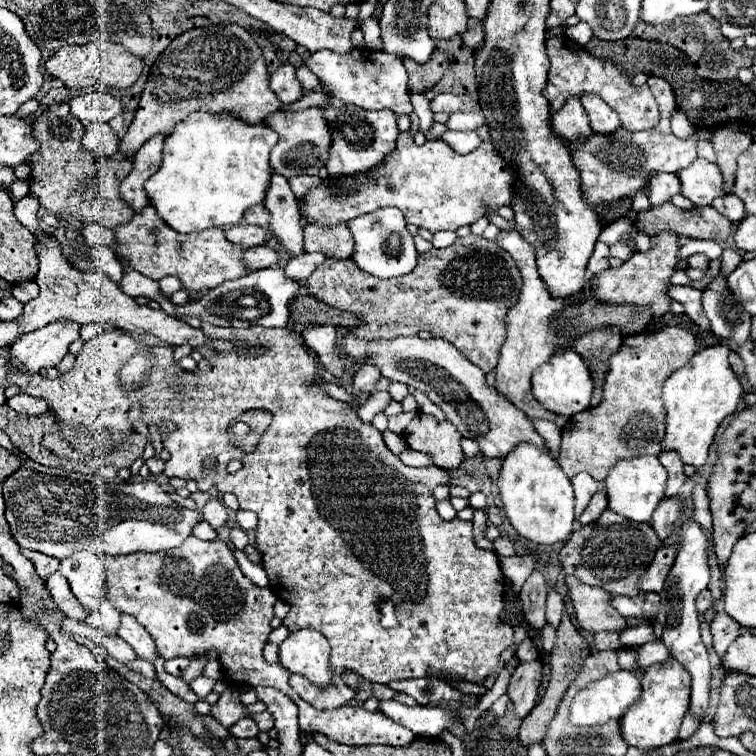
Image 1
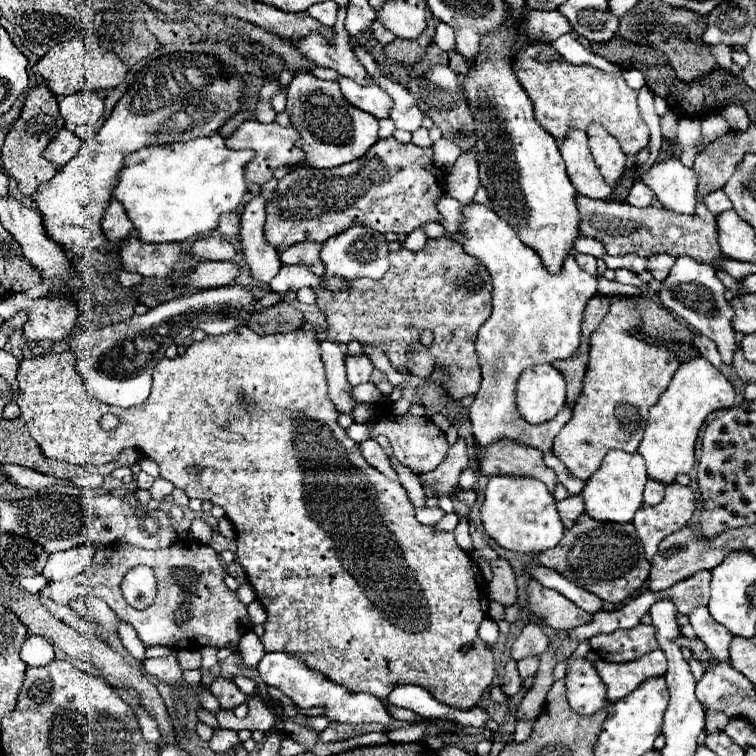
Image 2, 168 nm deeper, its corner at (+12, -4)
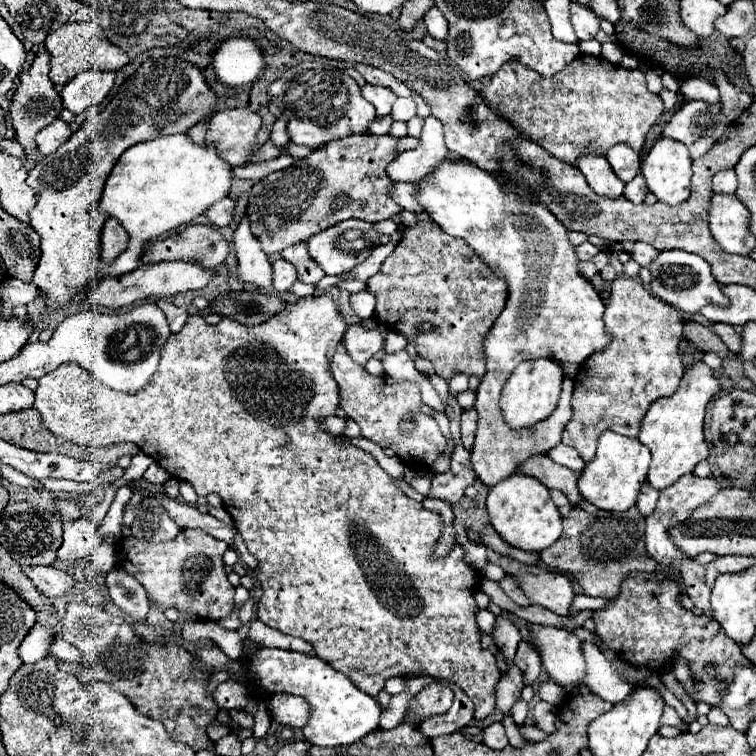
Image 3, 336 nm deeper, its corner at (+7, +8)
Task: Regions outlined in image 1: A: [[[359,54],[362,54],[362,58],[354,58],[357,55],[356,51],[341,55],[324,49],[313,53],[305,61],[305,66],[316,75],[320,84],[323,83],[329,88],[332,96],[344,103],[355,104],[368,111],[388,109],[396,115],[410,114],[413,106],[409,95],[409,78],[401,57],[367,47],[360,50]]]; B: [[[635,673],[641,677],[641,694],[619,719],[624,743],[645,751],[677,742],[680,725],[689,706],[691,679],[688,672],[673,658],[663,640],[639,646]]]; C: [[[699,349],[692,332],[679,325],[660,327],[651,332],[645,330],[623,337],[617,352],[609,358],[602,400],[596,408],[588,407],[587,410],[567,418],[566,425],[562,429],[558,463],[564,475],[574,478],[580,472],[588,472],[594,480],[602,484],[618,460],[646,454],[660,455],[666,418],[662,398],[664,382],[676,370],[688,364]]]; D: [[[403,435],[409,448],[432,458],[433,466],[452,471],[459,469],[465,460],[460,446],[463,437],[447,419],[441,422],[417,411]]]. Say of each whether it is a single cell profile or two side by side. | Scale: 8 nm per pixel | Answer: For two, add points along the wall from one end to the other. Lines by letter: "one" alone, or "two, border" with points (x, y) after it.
A: one
B: two, border (670, 658), (665, 662), (653, 664), (640, 674)
C: one
D: one

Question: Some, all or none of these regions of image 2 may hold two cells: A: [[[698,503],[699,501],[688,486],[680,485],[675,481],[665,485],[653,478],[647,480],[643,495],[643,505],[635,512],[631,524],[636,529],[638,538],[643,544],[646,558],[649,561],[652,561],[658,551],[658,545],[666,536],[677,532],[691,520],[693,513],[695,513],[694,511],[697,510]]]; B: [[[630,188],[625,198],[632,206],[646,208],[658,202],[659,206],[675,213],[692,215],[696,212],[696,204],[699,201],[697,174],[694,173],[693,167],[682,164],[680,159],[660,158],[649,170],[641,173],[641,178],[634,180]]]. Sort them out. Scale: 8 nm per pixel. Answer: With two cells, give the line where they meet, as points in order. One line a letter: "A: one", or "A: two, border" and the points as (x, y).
A: two, border (666, 485), (661, 500), (650, 506), (643, 505)
B: two, border (640, 178), (652, 191), (656, 201)

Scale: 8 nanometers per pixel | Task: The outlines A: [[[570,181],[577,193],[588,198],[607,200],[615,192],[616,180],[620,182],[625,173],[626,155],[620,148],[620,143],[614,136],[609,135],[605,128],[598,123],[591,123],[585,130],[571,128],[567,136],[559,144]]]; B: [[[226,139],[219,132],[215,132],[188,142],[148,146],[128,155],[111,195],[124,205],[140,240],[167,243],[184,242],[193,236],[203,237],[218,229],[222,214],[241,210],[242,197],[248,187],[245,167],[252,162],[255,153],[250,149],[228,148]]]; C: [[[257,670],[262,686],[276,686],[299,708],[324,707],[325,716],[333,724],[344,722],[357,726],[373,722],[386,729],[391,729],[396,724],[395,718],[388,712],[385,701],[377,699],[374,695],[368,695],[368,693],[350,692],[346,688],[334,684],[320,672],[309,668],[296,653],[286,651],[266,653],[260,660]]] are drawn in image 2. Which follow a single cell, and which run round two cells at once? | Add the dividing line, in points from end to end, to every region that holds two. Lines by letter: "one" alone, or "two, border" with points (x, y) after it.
A: two, border (585, 131), (593, 161), (603, 179), (613, 188)
B: one
C: one

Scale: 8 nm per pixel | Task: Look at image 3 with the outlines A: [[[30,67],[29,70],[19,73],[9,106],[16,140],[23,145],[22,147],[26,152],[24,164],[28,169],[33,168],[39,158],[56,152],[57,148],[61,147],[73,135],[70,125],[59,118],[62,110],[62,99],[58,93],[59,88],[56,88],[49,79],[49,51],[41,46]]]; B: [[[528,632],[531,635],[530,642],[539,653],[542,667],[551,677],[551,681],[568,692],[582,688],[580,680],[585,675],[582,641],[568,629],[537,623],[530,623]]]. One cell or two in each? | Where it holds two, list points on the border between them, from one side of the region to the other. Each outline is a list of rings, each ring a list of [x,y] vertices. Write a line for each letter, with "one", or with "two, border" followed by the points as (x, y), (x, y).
A: two, border (58, 117), (46, 125), (34, 137), (36, 144), (35, 152), (38, 158)
B: one

